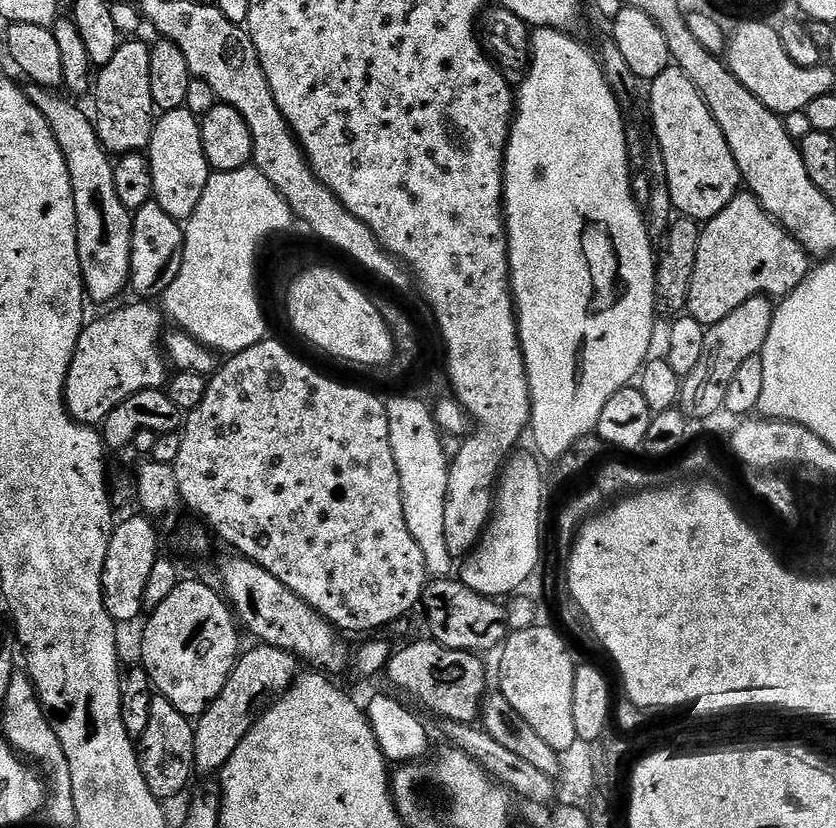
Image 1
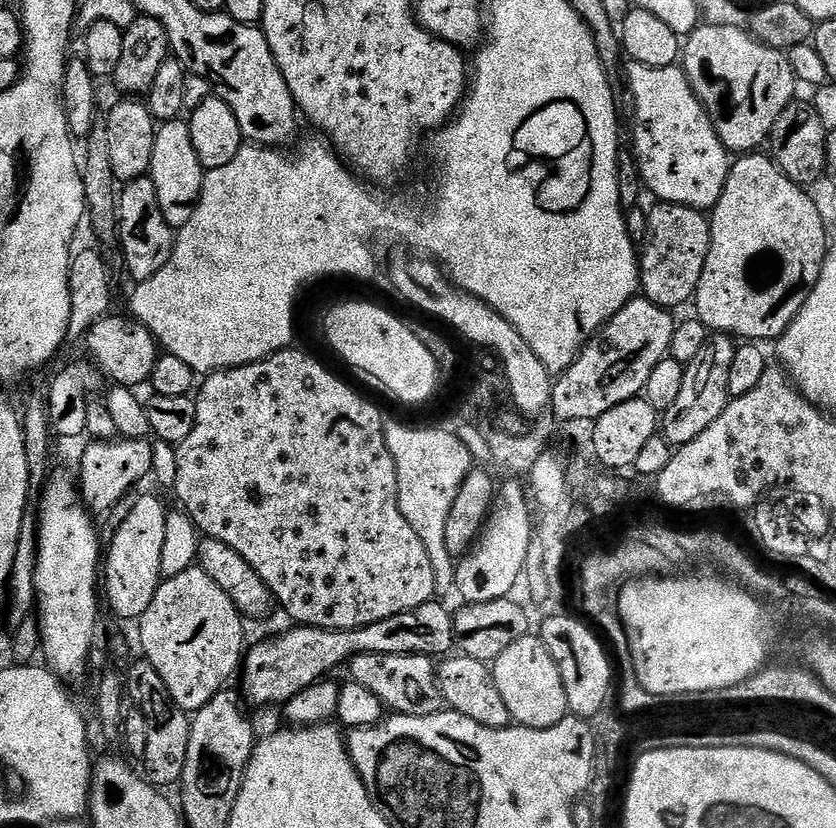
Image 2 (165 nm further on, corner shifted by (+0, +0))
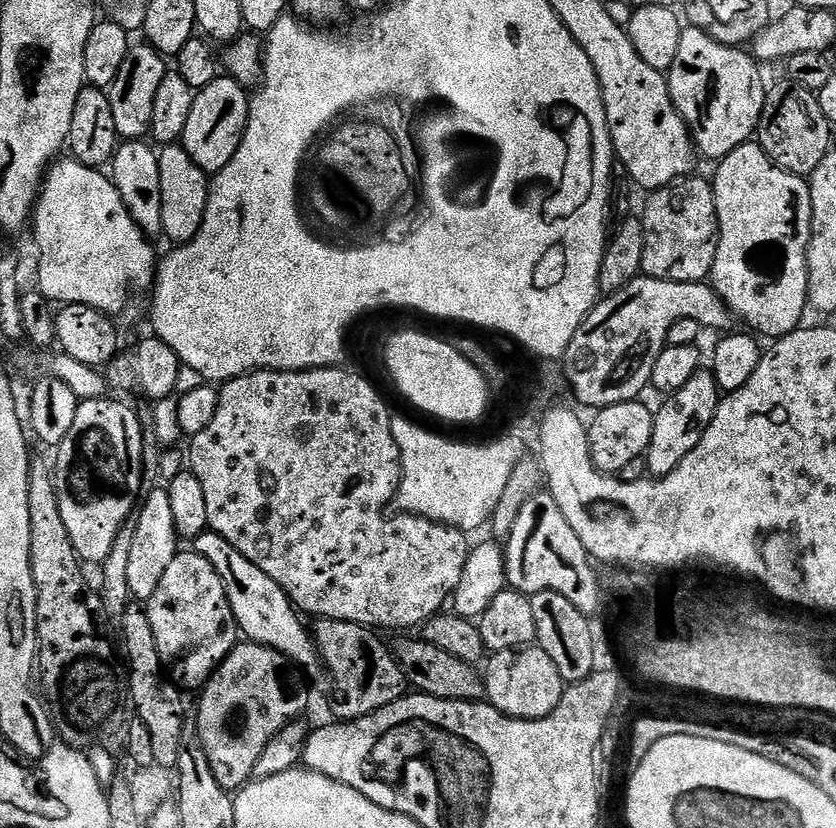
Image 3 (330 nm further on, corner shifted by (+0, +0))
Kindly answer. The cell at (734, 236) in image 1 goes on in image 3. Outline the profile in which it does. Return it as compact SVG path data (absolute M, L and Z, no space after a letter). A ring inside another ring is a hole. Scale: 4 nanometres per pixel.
M756 142L738 146L738 150L726 154L715 168L716 177L711 177L710 183L718 210L720 241L710 277L712 288L720 295L722 302L726 302L733 317L739 323L741 320L749 324L744 326L753 333L771 338L790 334L805 323L804 311L807 313L810 308L808 247L812 237L812 203L808 180L780 169Z

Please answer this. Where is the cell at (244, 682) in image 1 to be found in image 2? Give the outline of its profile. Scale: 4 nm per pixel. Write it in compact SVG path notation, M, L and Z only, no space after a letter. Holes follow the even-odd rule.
M429 602L409 612L394 614L394 618L382 618L382 622L374 622L365 628L337 630L292 626L289 632L273 640L264 640L253 648L251 645L242 661L243 699L256 708L264 708L267 704L286 705L294 694L302 694L306 686L314 686L318 681L331 677L335 668L343 664L345 667L353 656L362 654L447 657L458 644L456 622L451 611L448 613L436 603L440 602Z

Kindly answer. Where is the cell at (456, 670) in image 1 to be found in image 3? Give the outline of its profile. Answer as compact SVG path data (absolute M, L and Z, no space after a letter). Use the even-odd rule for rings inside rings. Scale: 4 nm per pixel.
M317 619L314 624L314 643L326 672L332 675L332 688L336 697L332 700L332 712L337 721L357 720L366 714L390 706L406 694L406 681L393 649L379 640L373 629L363 624L351 624L341 620Z

